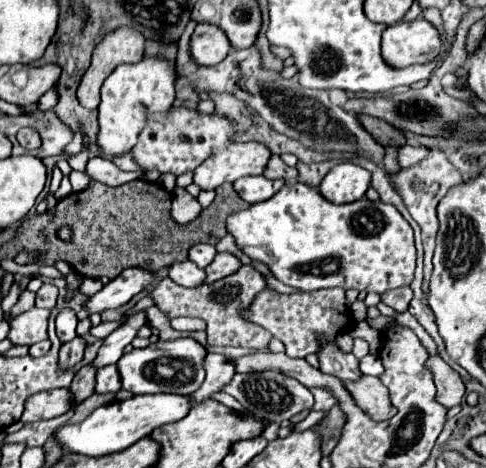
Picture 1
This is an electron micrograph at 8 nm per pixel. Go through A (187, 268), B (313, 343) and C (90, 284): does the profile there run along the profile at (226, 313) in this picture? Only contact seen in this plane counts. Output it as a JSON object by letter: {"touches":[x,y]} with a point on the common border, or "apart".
{"A":{"touches":[183,285]},"B":{"touches":[252,322]},"C":"apart"}

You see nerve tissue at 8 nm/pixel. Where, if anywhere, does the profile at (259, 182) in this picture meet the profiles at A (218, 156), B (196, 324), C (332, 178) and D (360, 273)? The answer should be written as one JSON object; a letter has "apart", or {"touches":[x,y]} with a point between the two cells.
{"A":{"touches":[247,175]},"B":"apart","C":"apart","D":{"touches":[269,197]}}

